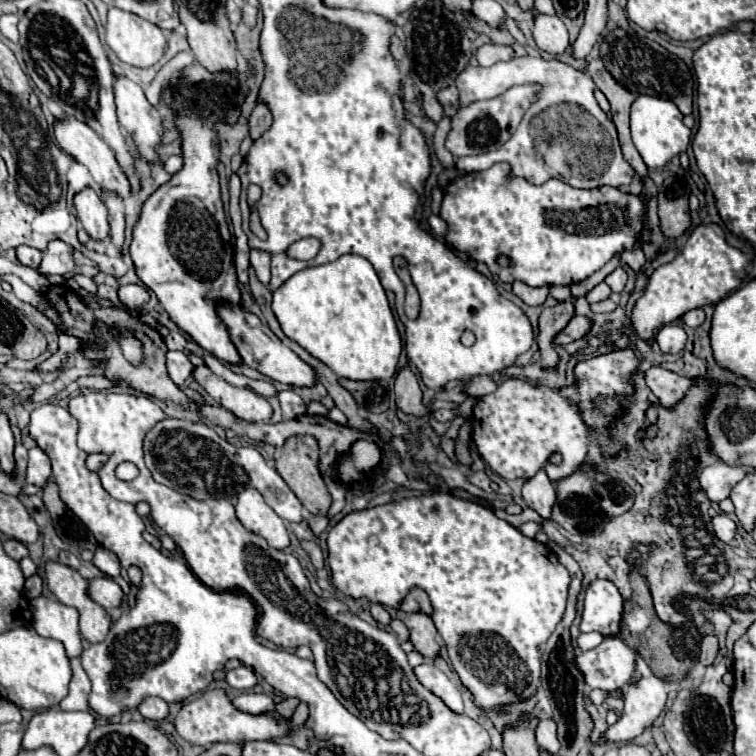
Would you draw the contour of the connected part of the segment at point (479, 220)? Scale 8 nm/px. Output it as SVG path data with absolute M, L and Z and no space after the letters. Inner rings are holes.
M495 163L493 167L467 173L453 179L443 191L443 203L439 217L447 223L445 241L469 255L477 263L485 263L489 271L503 283L523 281L529 287L551 287L551 285L573 285L581 283L595 271L599 271L617 249L637 249L641 247L637 237L641 235L645 221L645 205L641 197L623 193L613 187L601 189L573 189L561 179L549 179L543 185L533 185L525 179L513 177L509 163ZM503 255L511 261L509 267L501 267L497 257Z

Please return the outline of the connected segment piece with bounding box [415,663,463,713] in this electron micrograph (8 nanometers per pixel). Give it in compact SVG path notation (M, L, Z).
M419 665L415 667L415 675L423 687L427 687L431 693L435 693L451 711L463 713L463 701L461 701L461 691L449 681L449 677L437 669L435 665Z

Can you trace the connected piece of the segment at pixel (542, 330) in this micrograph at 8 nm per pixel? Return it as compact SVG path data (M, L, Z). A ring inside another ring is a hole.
M559 303L555 307L543 309L541 317L539 317L539 351L541 351L541 367L543 369L553 369L559 363L559 355L555 351L555 335L561 333L567 323L571 321L571 317L575 315L575 303Z

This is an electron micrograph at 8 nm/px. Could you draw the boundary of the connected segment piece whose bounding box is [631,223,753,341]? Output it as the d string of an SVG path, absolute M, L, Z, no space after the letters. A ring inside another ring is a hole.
M715 223L697 225L689 233L683 249L669 263L657 267L649 277L647 291L639 297L631 315L633 321L631 327L635 335L653 341L655 329L675 321L677 317L681 317L691 309L721 301L741 285L741 281L747 277L751 269L753 269L753 255L743 253L737 247L731 247L725 241L725 233L719 225Z

